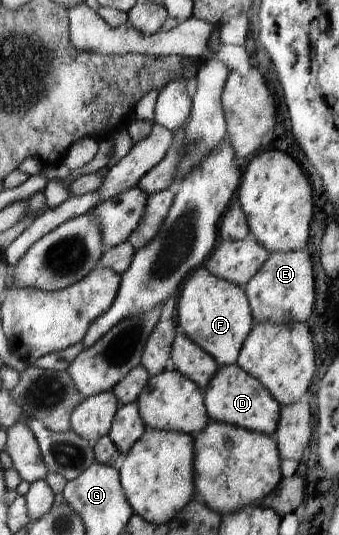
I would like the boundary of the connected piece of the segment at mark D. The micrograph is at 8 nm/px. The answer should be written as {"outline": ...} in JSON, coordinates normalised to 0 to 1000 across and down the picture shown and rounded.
{"outline":[[[699,679],[646,684],[602,727],[602,740],[619,785],[808,815],[829,759],[767,712],[726,697]]]}

